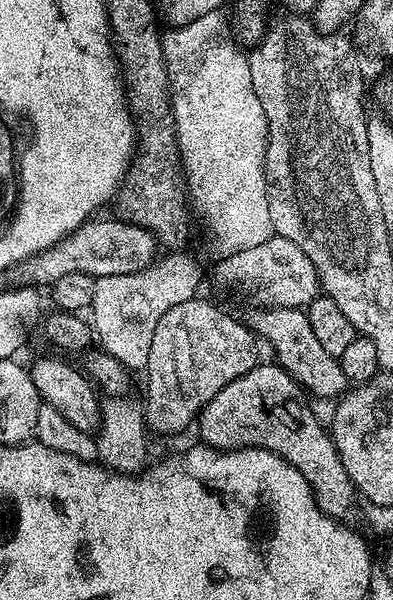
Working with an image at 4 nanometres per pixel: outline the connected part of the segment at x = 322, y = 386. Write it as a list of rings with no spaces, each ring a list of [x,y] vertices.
[[[261,306],[247,317],[247,323],[262,341],[269,340],[276,363],[280,364],[306,393],[313,398],[341,398],[346,395],[347,381],[338,357],[327,354],[311,331],[308,315],[300,308]]]

